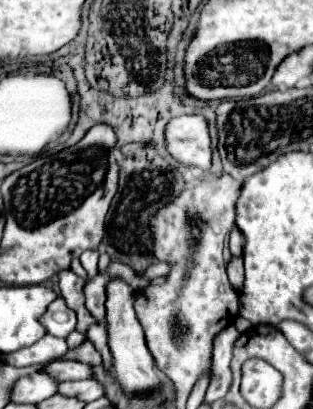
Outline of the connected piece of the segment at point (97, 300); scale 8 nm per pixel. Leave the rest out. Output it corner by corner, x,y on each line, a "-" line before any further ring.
94,276
86,286
84,286
84,296
86,296
86,308
90,314
96,318
96,324
104,324
104,302
106,302
106,276

